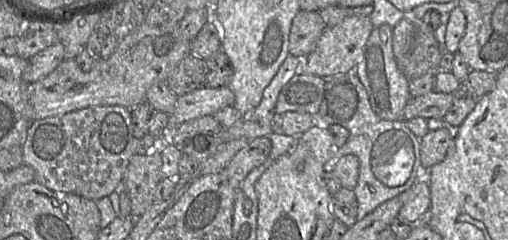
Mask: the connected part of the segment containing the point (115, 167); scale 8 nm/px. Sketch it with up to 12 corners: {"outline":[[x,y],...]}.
{"outline":[[131,109],[34,120],[35,182],[97,201],[135,154]]}

